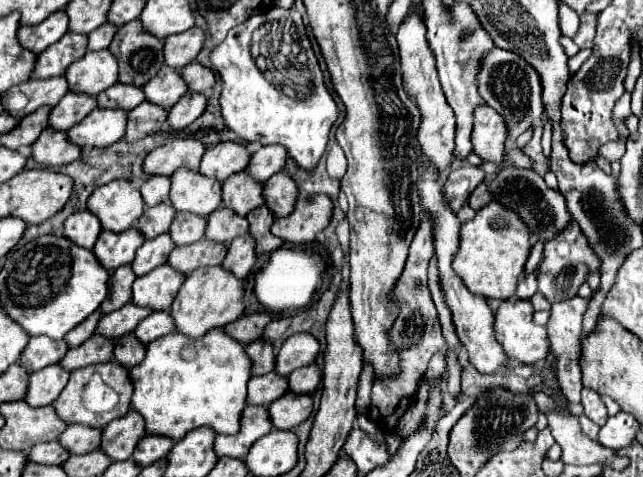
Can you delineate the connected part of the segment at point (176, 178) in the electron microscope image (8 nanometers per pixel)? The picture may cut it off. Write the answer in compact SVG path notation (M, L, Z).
M181 168L171 176L171 204L179 212L193 212L199 216L209 216L215 208L221 206L221 182L215 178L205 178L199 172L193 172L189 168Z

